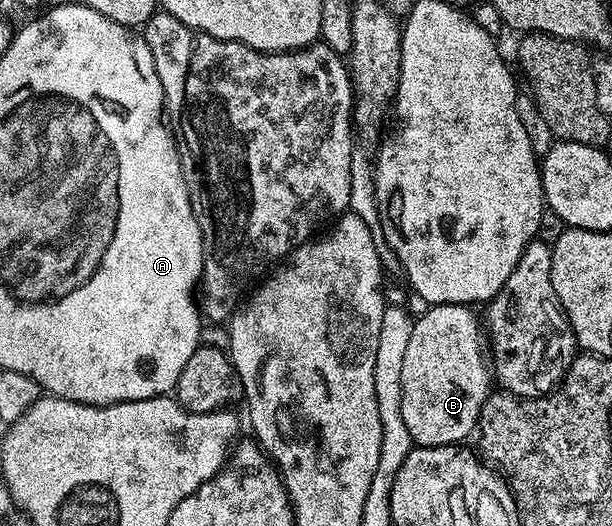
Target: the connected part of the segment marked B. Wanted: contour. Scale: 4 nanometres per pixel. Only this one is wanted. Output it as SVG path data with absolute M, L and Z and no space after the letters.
M437 303L431 305L425 317L415 320L413 334L409 337L409 346L405 349L405 358L401 368L401 417L405 420L405 429L409 429L409 437L416 447L450 447L462 444L463 439L472 438L473 432L479 426L479 414L483 408L483 402L493 391L493 367L489 362L489 343L485 338L485 327L474 315L470 306L461 303Z

